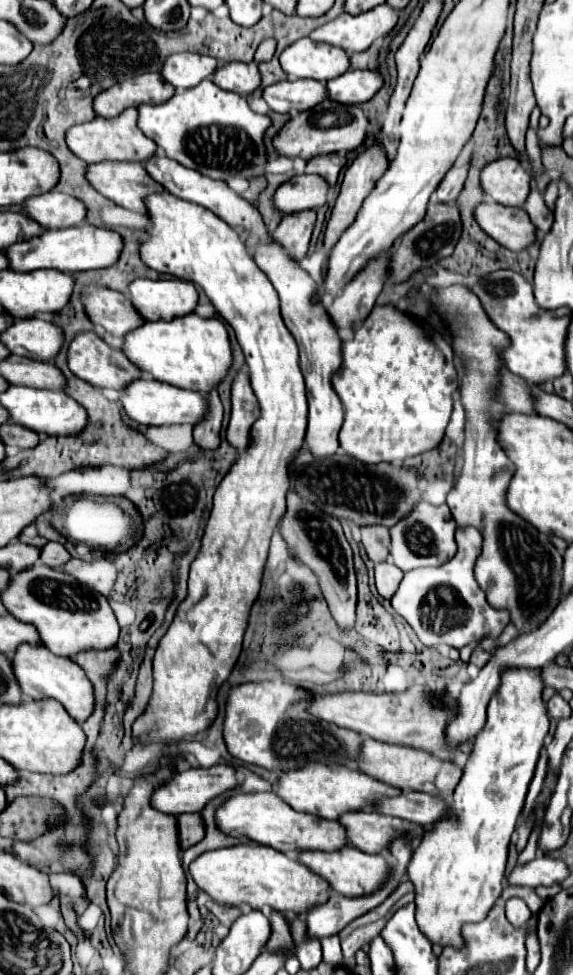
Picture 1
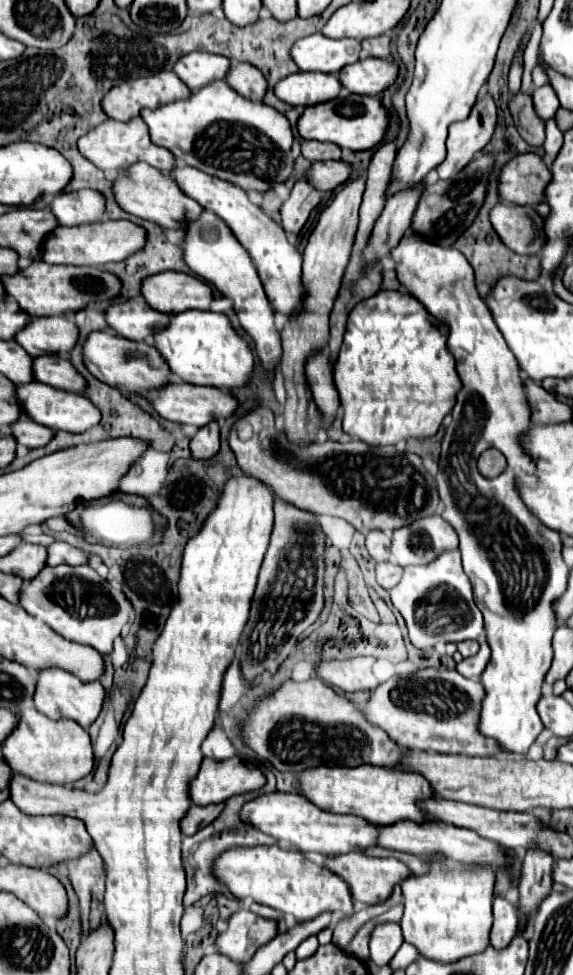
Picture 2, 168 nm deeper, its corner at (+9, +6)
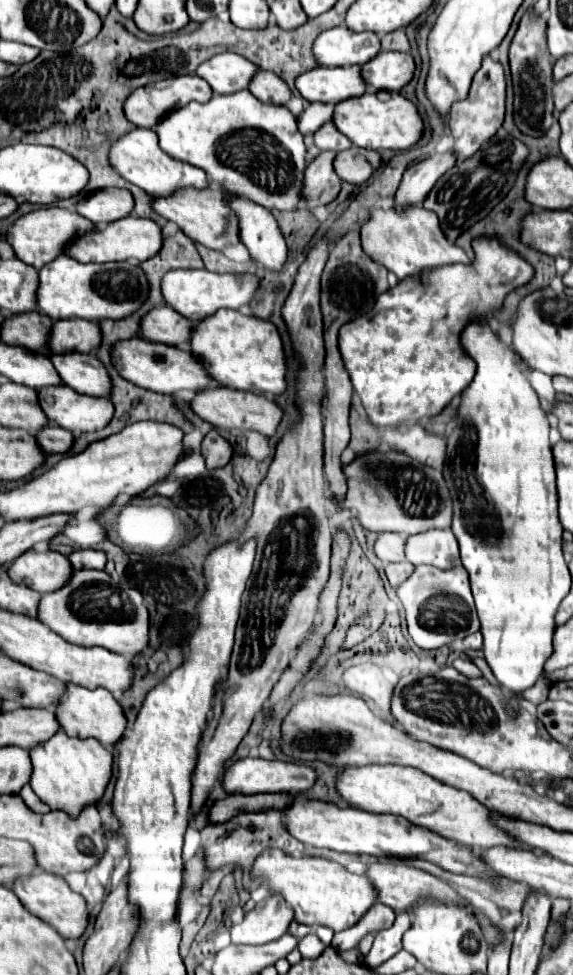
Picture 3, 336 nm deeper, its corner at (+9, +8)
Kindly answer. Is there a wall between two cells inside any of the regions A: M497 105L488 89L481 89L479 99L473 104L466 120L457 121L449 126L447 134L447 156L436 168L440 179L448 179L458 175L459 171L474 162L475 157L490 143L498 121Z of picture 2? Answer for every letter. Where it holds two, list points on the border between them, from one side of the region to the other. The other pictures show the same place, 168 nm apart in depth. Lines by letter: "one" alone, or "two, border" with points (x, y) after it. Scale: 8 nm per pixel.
A: one

